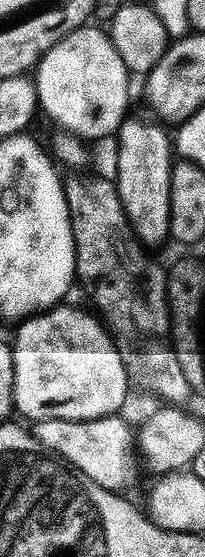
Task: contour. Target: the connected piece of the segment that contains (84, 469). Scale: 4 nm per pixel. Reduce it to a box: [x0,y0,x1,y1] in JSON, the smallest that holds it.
[32,414,132,491]

